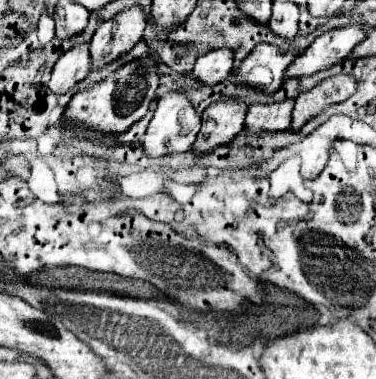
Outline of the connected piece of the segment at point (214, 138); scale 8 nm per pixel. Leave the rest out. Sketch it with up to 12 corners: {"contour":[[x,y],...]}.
{"contour":[[222,96],[202,114],[194,152],[210,152],[244,130],[248,104]]}

